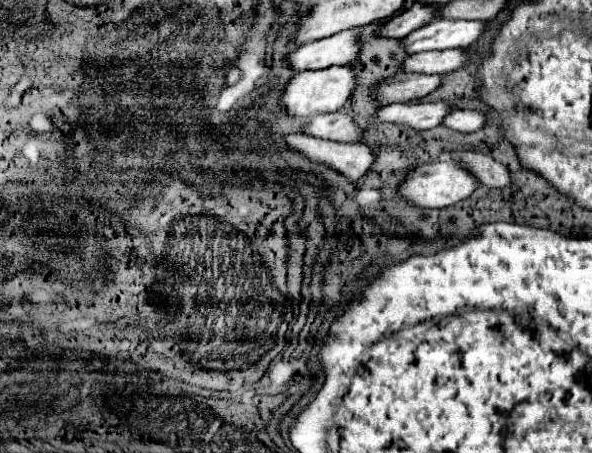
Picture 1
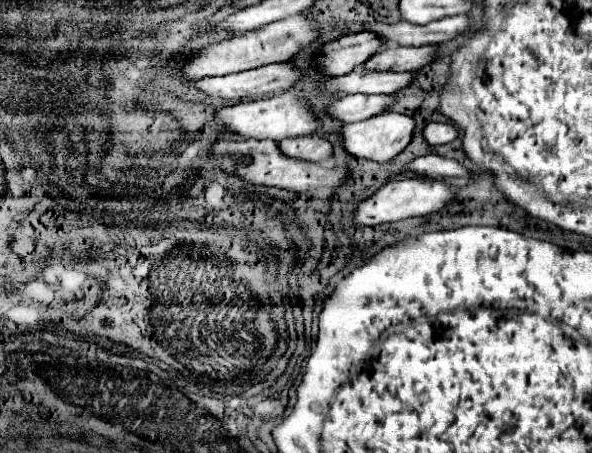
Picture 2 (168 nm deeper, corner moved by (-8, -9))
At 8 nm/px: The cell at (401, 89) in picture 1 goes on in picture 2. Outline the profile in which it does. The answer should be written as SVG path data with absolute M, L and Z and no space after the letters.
M346 95L326 107L326 115L344 123L364 121L382 113L392 103L392 95Z

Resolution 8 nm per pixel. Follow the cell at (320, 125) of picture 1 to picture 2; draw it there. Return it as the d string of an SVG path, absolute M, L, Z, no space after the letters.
M304 135L296 139L282 139L278 143L280 153L300 159L300 161L310 161L310 163L322 163L332 157L332 145L322 139L320 135Z

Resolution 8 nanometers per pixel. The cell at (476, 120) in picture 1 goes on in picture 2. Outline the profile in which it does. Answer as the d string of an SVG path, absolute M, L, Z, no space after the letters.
M428 123L422 129L422 135L428 145L444 145L450 143L458 135L458 131L450 123Z

